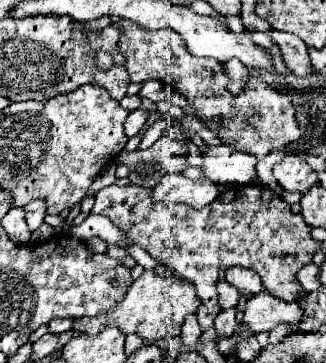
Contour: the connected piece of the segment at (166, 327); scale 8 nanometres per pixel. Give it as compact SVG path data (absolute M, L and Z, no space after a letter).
M145 270L141 278L137 278L129 288L121 302L117 302L109 312L101 312L93 318L79 318L73 324L73 330L83 334L99 334L107 324L117 324L123 334L139 334L147 342L157 342L169 336L175 328L183 326L185 316L195 314L201 306L199 296L195 294L195 284L187 280L171 280L155 274L153 270Z

